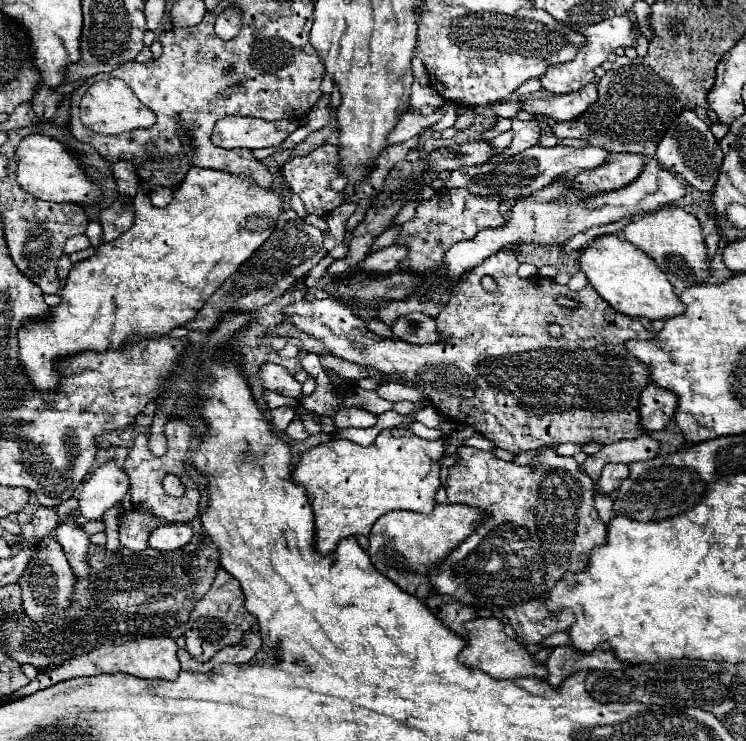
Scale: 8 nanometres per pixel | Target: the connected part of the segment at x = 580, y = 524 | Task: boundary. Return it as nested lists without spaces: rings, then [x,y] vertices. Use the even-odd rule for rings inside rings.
[[[460,446],[456,456],[458,462],[450,466],[446,482],[448,500],[454,504],[474,506],[482,510],[486,518],[476,524],[474,532],[458,548],[440,560],[440,564],[432,566],[428,578],[434,592],[448,594],[452,600],[466,606],[488,608],[492,614],[498,614],[504,622],[508,622],[516,636],[526,640],[526,644],[538,644],[554,632],[568,630],[574,624],[574,614],[570,610],[562,610],[552,616],[544,606],[544,600],[564,572],[578,572],[588,562],[592,548],[602,544],[606,538],[606,524],[594,508],[592,478],[584,474],[572,456],[560,456],[554,446],[540,448],[526,466],[504,462],[492,452],[476,450],[472,446]]]

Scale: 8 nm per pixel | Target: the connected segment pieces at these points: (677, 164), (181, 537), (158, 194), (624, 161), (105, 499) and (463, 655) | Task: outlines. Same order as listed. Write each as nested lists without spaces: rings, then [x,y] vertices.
[[[682,110],[674,118],[672,126],[668,128],[664,140],[658,144],[654,158],[664,168],[678,174],[680,180],[694,186],[696,190],[712,192],[716,178],[718,178],[718,172],[720,172],[720,164],[722,164],[722,150],[718,146],[718,140],[714,138],[714,134],[708,130],[708,126],[692,110]]]
[[[160,524],[150,534],[150,546],[154,550],[180,550],[192,540],[190,524]]]
[[[170,188],[154,190],[154,192],[150,193],[152,206],[156,206],[156,208],[164,208],[164,206],[168,206],[168,204],[172,202],[172,198],[174,198],[174,194],[172,194]]]
[[[612,154],[604,162],[604,166],[582,170],[574,178],[572,186],[576,186],[584,198],[594,196],[598,192],[616,190],[636,180],[644,164],[646,164],[644,154]]]
[[[114,462],[102,464],[90,474],[80,490],[80,516],[86,520],[102,520],[102,514],[124,498],[128,490],[128,476]]]
[[[476,618],[476,620],[466,622],[464,628],[466,628],[466,646],[458,654],[460,664],[468,668],[480,668],[482,672],[498,680],[512,680],[512,678],[540,678],[542,680],[546,676],[544,666],[540,662],[534,662],[532,656],[526,652],[526,648],[518,640],[506,636],[500,620]]]

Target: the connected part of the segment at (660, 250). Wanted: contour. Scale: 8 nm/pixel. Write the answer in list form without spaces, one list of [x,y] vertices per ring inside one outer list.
[[[666,206],[656,212],[650,212],[646,216],[634,218],[622,228],[624,238],[646,252],[654,262],[658,262],[660,270],[668,276],[672,286],[682,292],[688,286],[696,286],[708,278],[708,256],[706,256],[706,244],[702,236],[700,222],[694,214],[686,212],[680,206]]]

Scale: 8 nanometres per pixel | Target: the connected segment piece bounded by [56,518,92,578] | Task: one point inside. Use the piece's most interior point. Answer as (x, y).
(75, 543)

